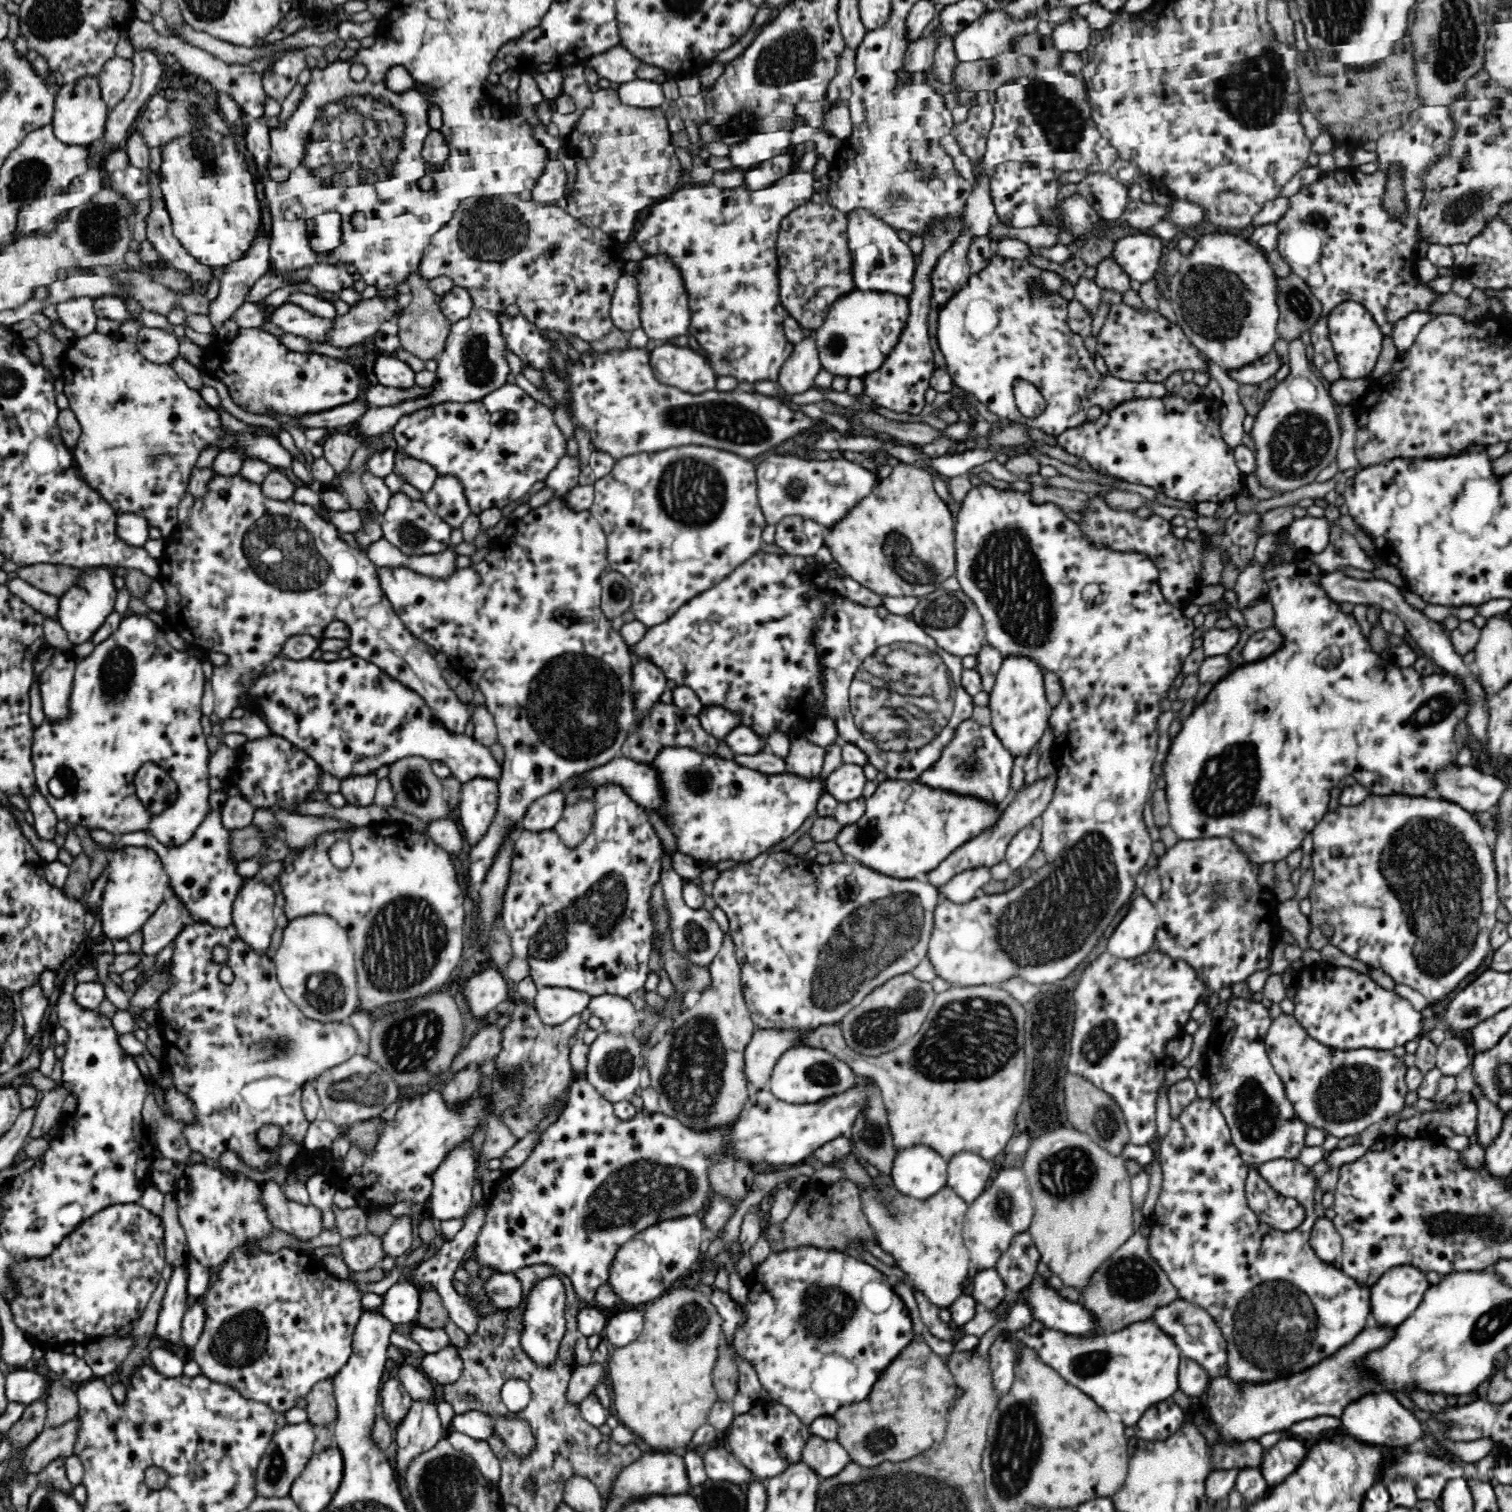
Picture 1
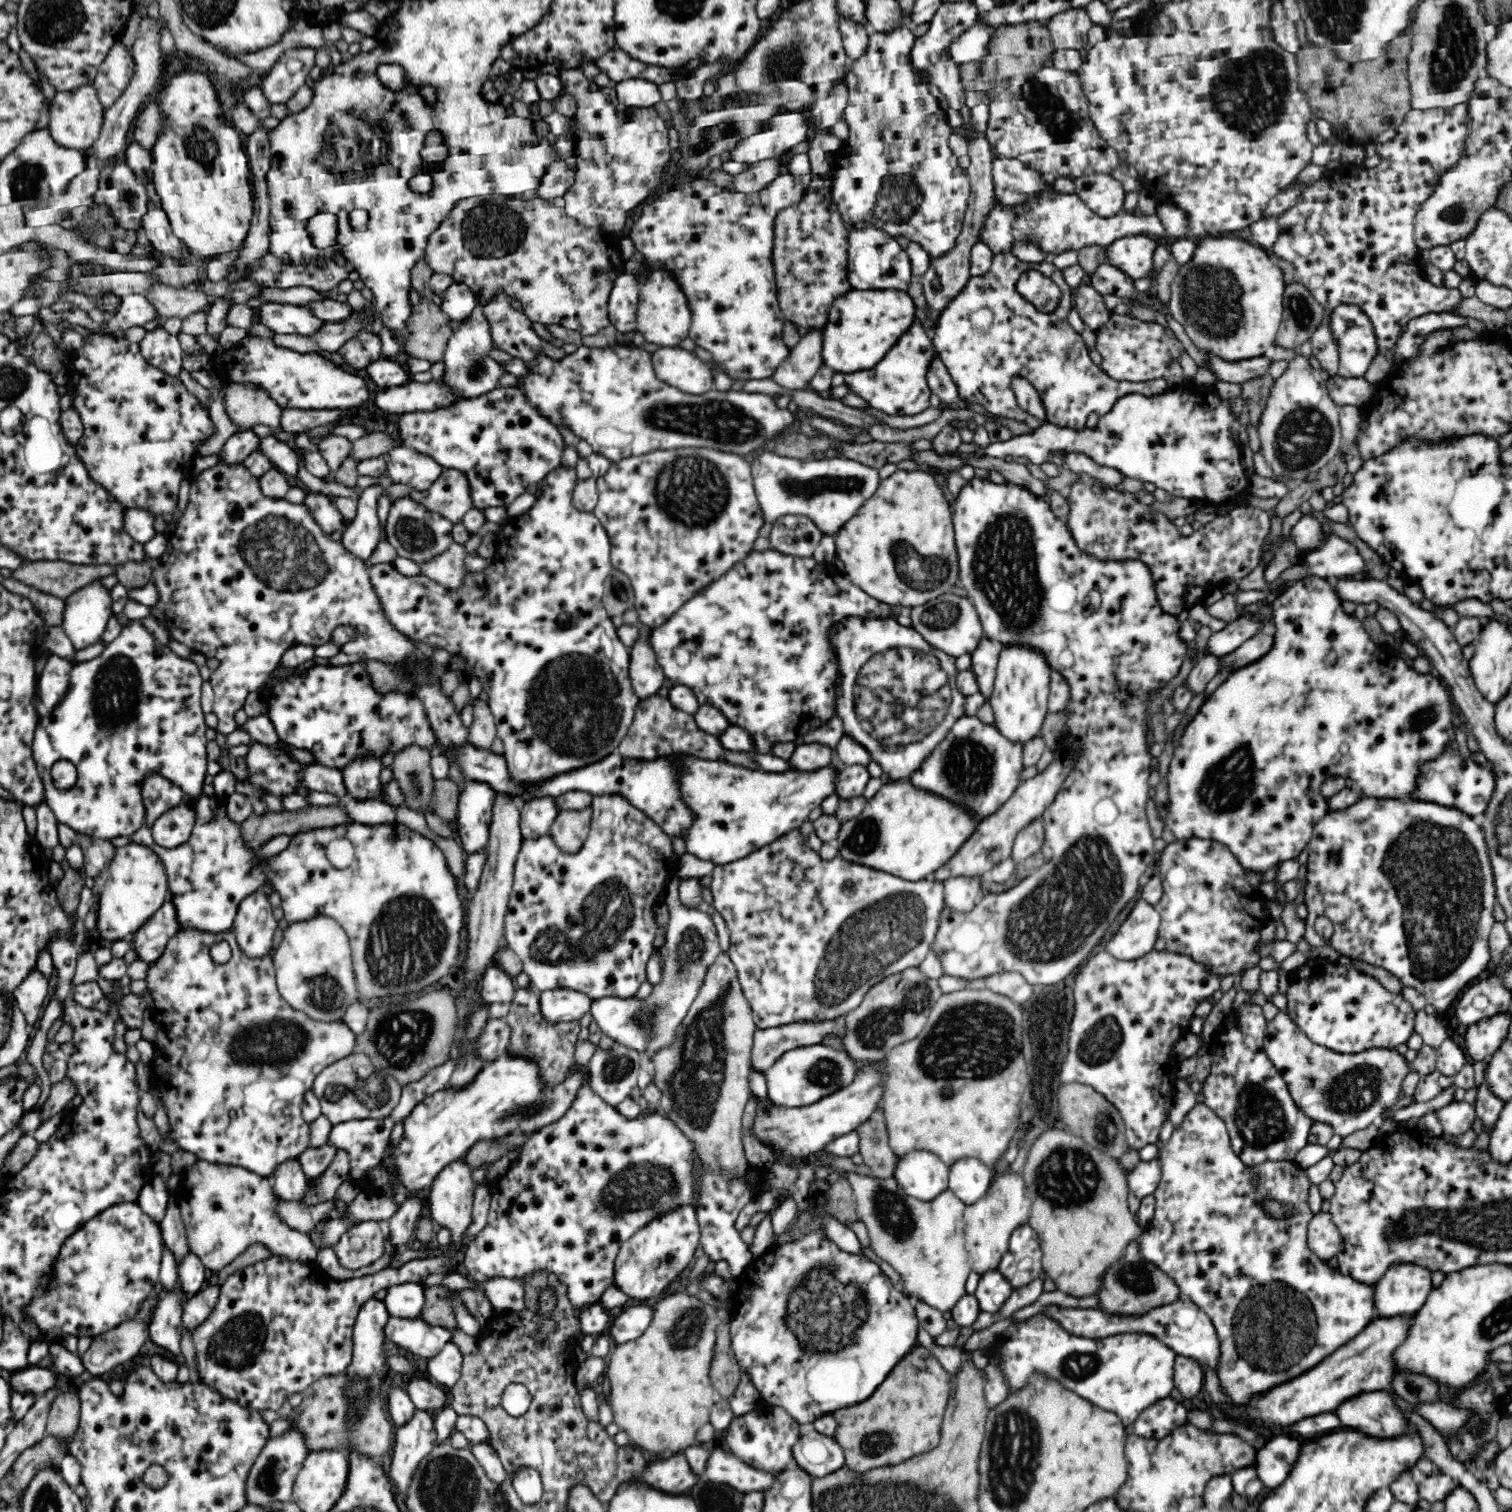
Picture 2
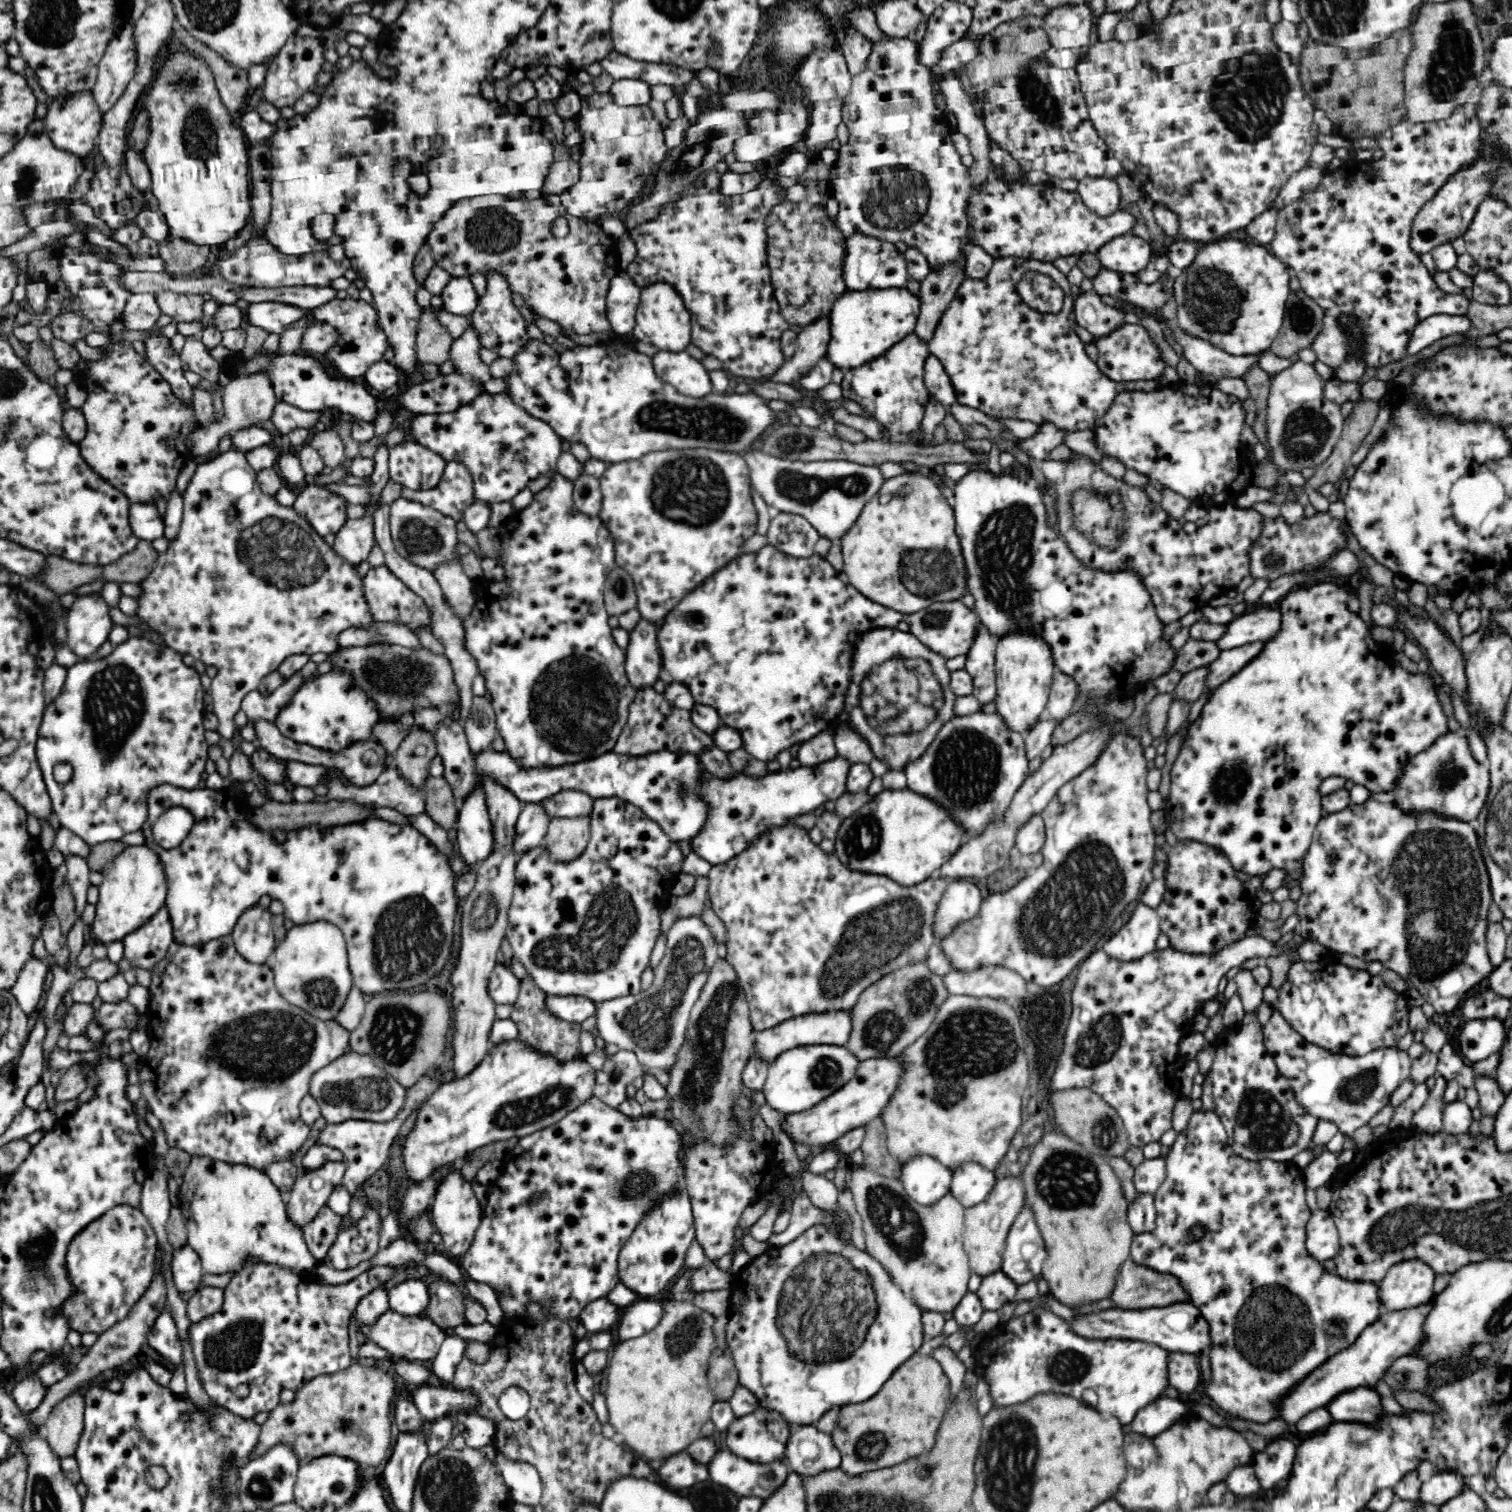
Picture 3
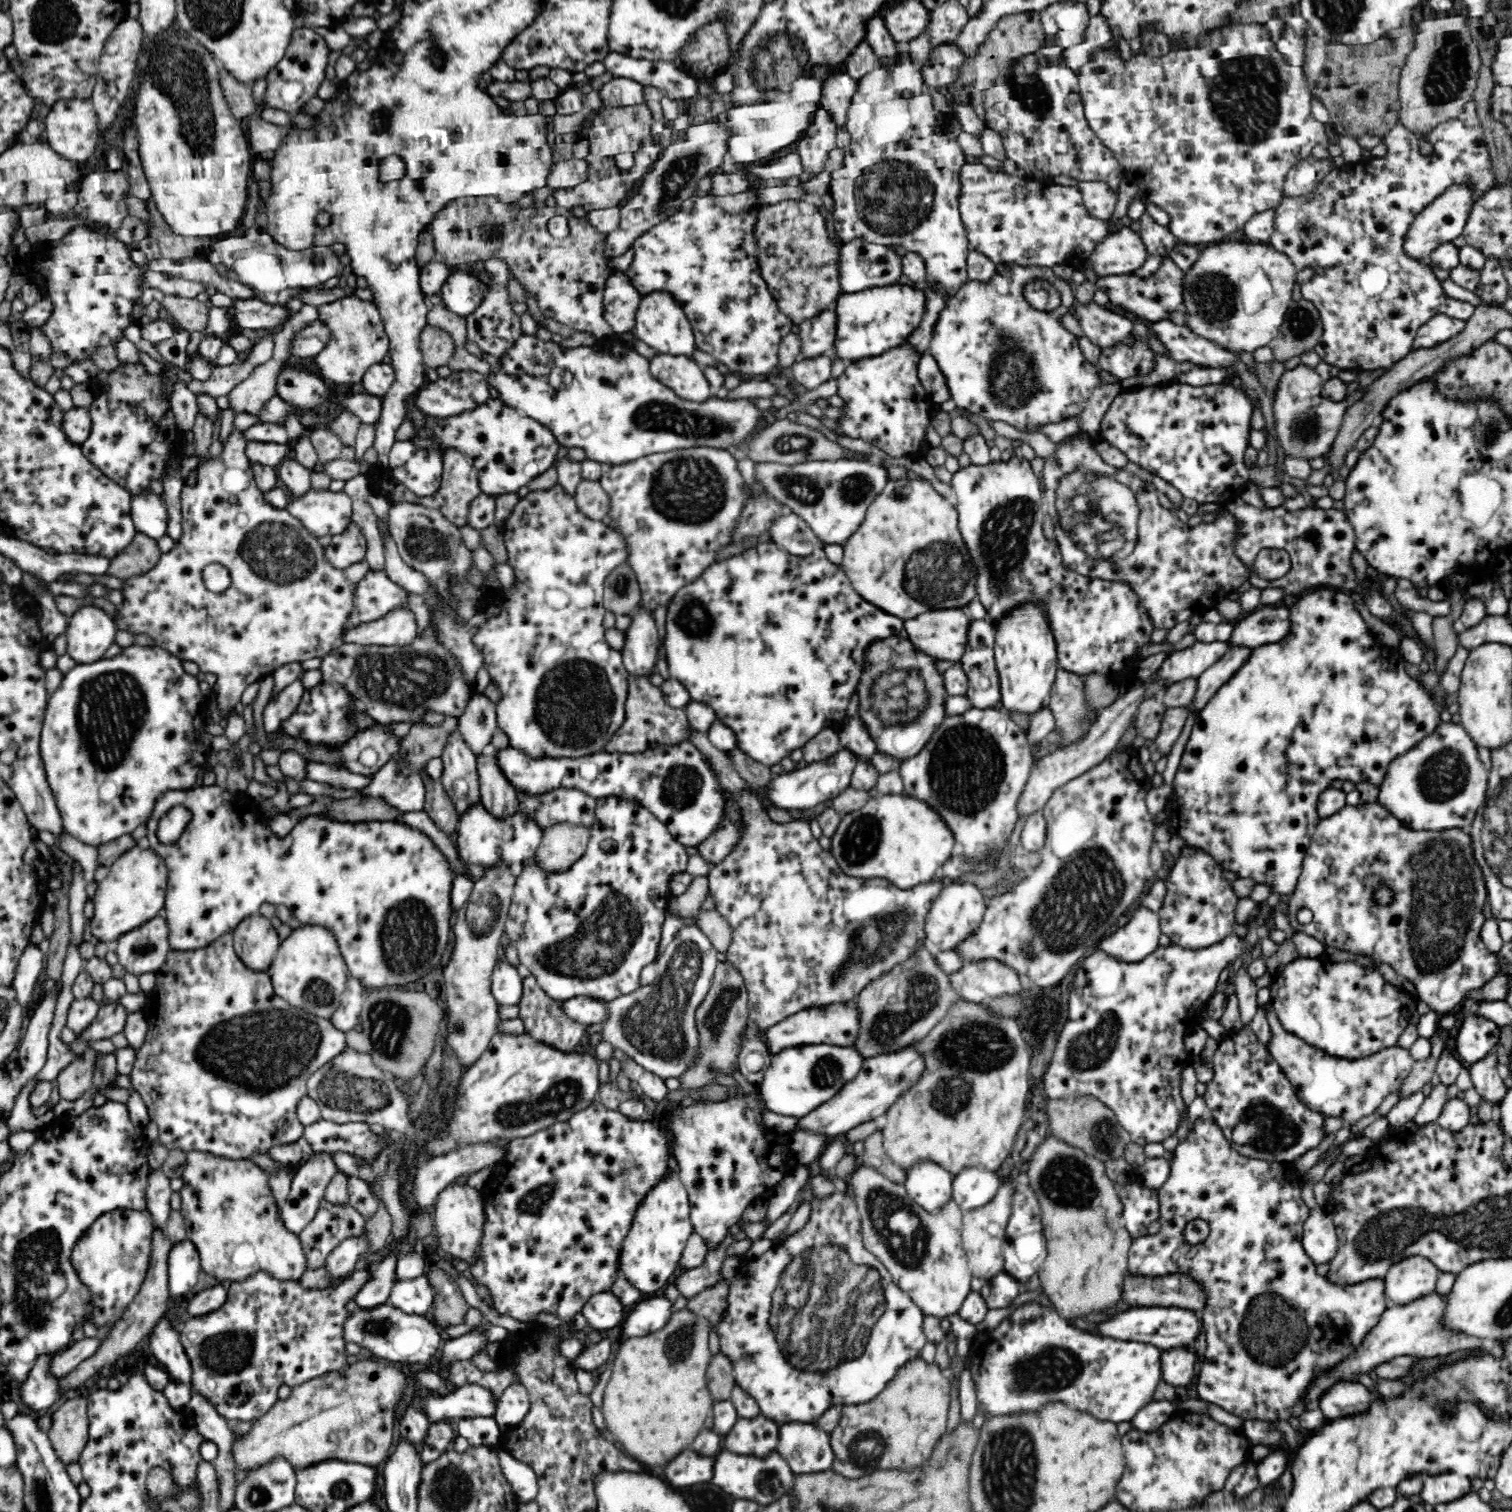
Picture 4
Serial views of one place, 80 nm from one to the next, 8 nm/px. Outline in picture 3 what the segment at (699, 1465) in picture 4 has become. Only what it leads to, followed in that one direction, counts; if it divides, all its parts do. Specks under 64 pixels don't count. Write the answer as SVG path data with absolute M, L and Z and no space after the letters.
M680 1452L658 1464L655 1468L660 1476L662 1486L670 1488L688 1488L696 1482L702 1482L709 1478L707 1464L696 1462L688 1452Z

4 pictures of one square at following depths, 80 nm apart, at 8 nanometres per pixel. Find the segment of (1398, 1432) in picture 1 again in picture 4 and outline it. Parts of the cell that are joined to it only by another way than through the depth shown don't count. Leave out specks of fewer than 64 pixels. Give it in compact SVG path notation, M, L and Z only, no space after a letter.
M1338 1380L1330 1388L1322 1392L1320 1404L1315 1405L1319 1408L1328 1420L1340 1418L1340 1416L1350 1416L1354 1412L1366 1412L1366 1408L1372 1402L1370 1390L1366 1386L1358 1384L1358 1381L1342 1382Z

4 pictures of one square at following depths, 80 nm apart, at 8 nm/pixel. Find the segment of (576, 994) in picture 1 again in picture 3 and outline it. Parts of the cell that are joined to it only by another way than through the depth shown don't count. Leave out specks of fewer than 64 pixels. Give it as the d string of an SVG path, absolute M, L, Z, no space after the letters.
M547 995L546 1002L549 1012L562 1020L582 1024L590 1016L596 1016L597 1003L583 996Z

